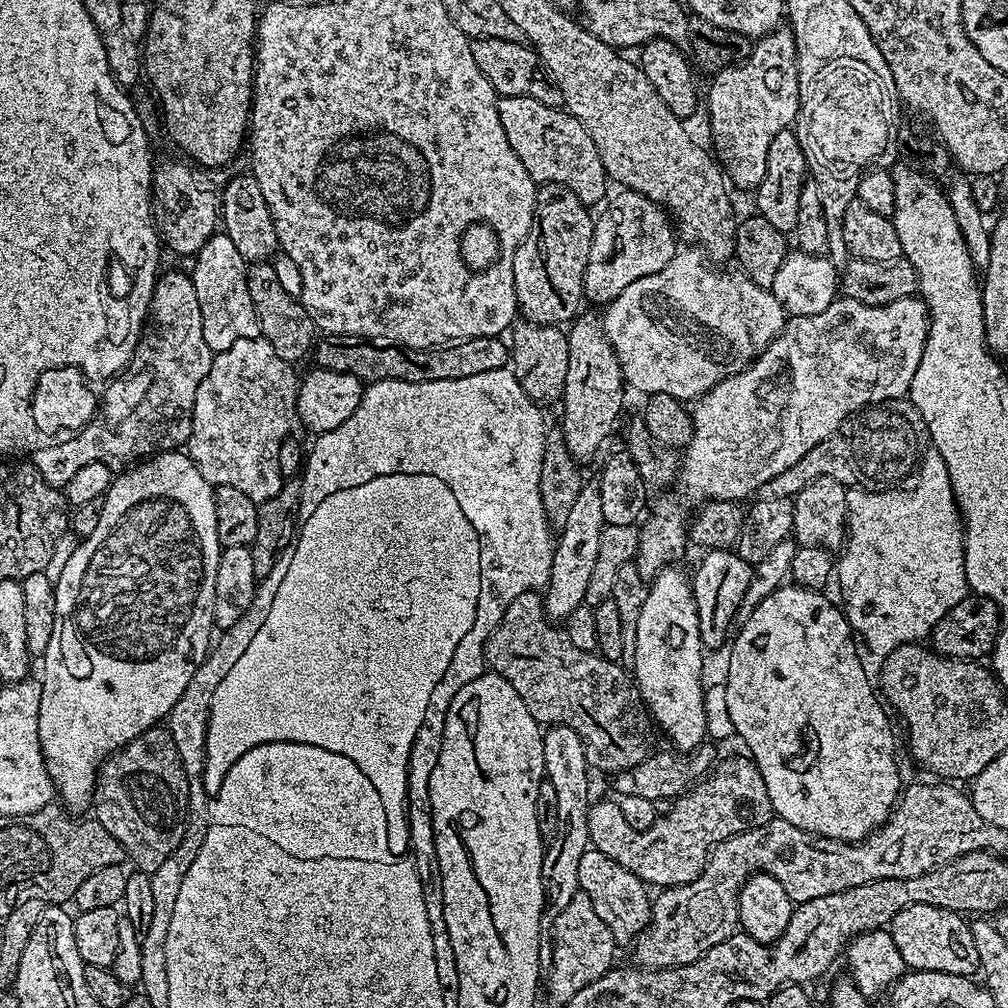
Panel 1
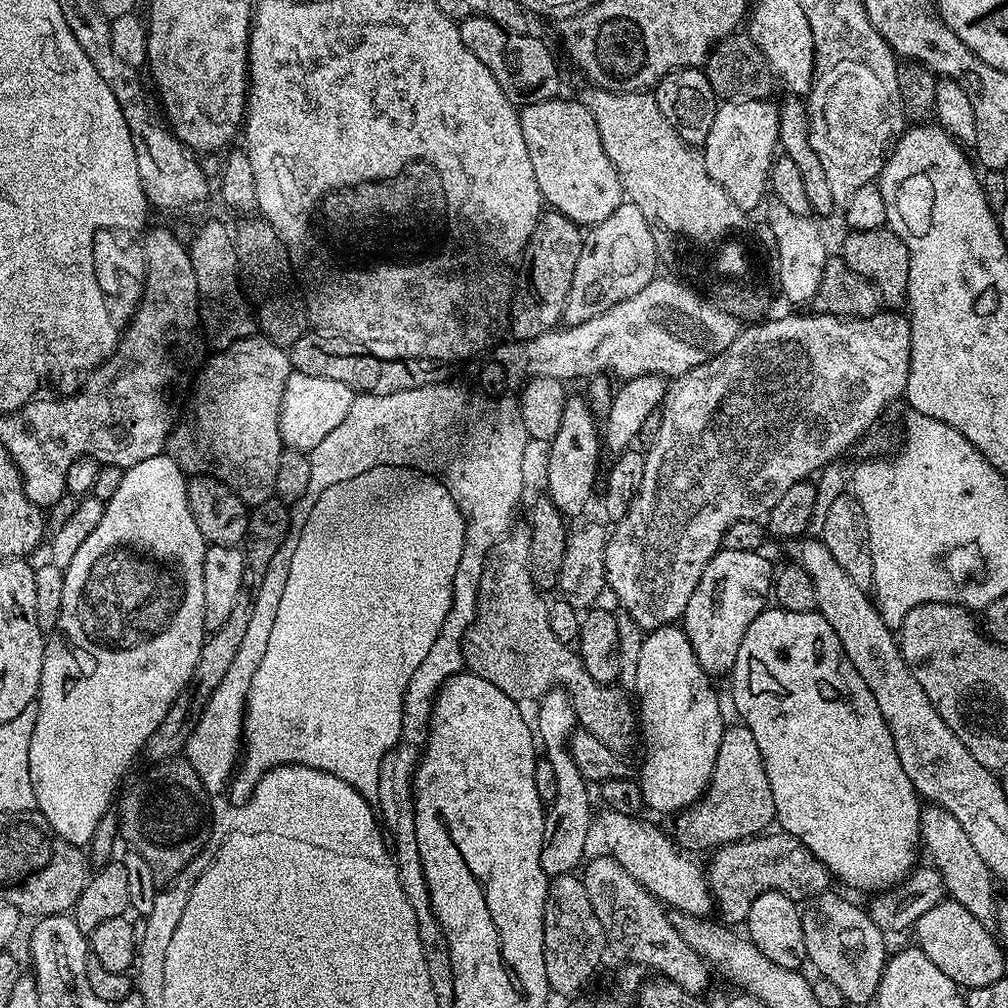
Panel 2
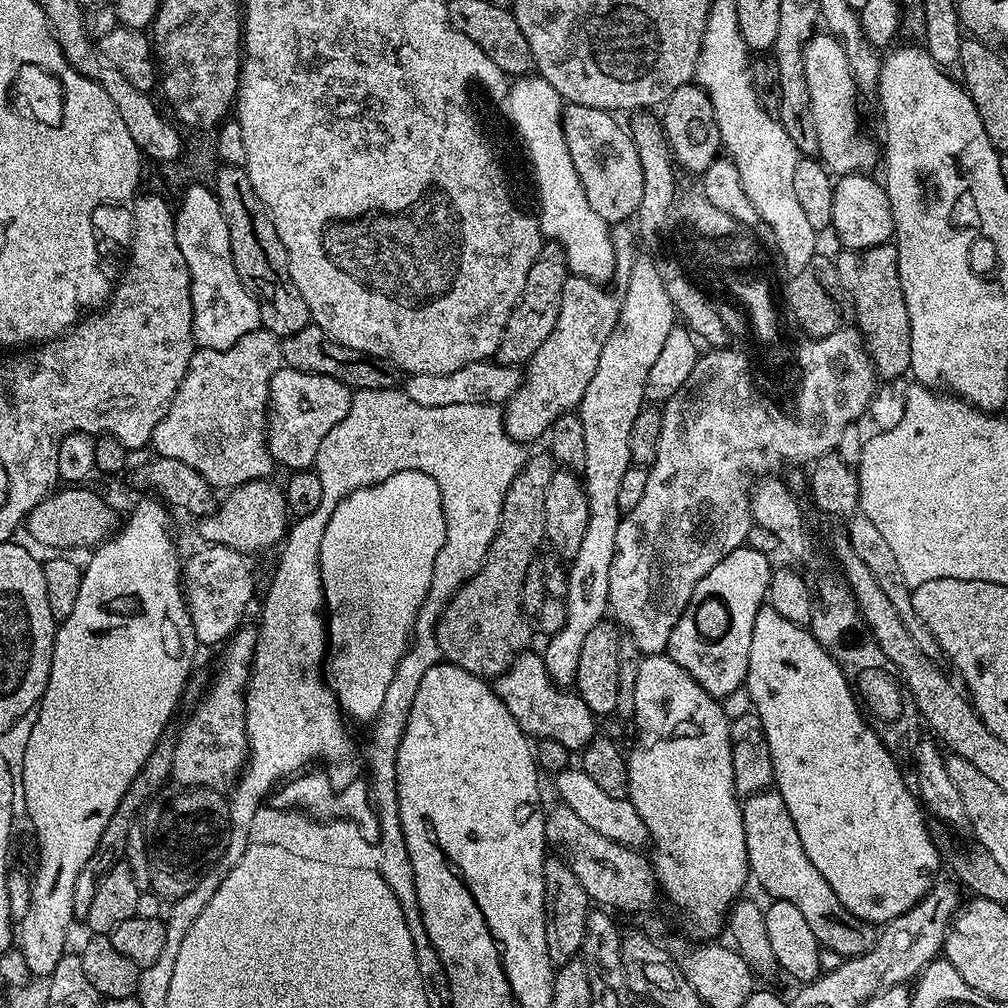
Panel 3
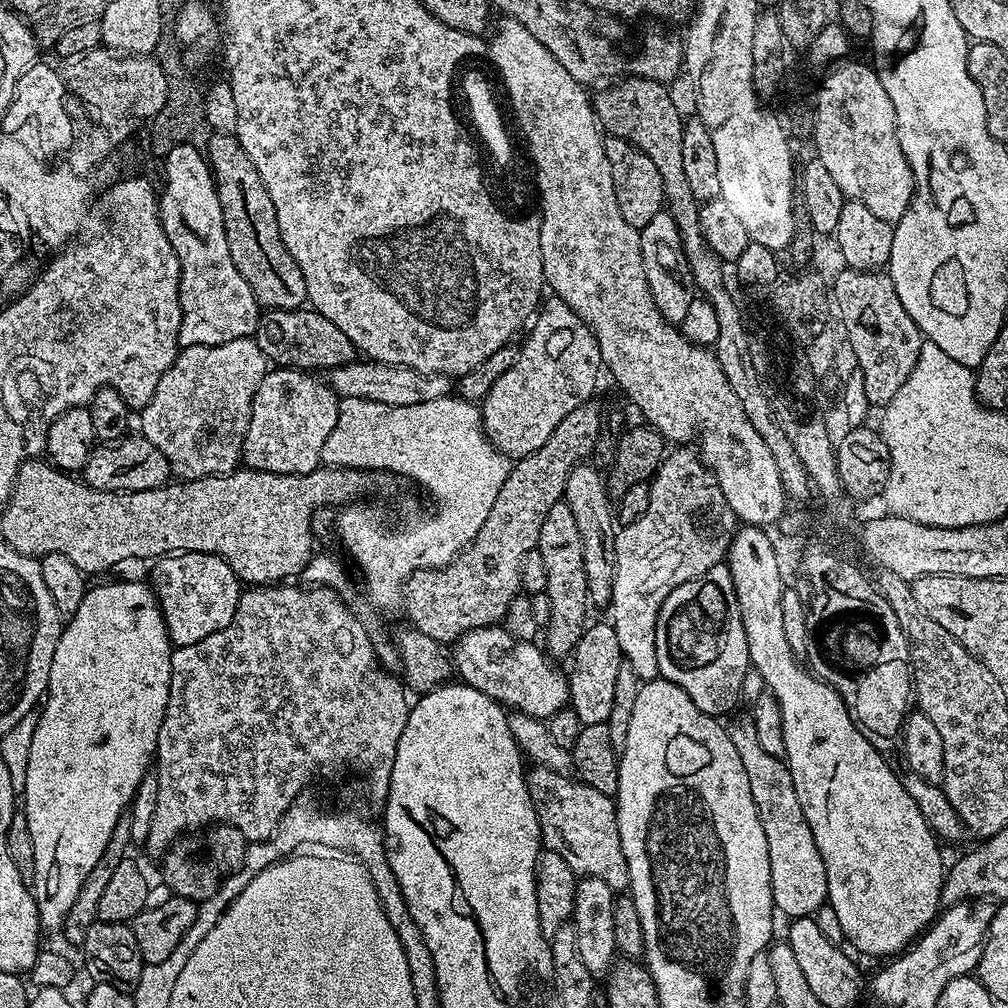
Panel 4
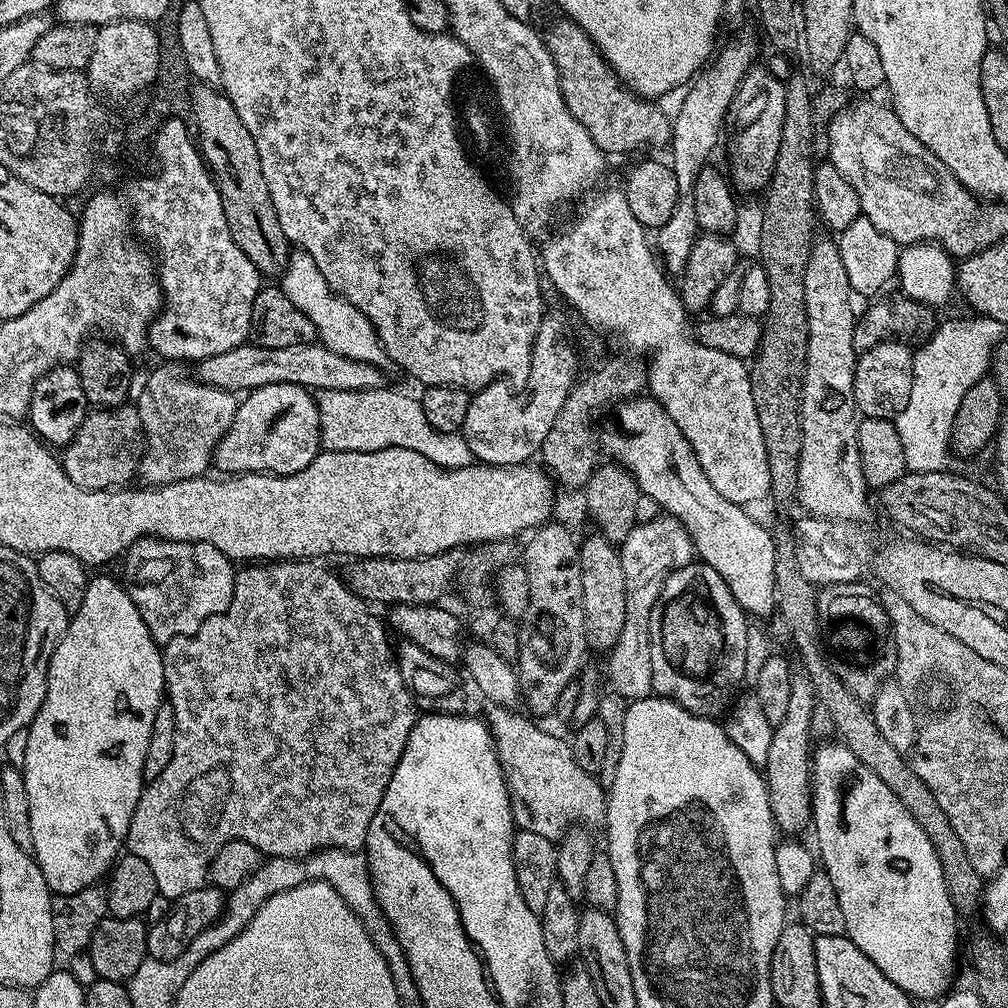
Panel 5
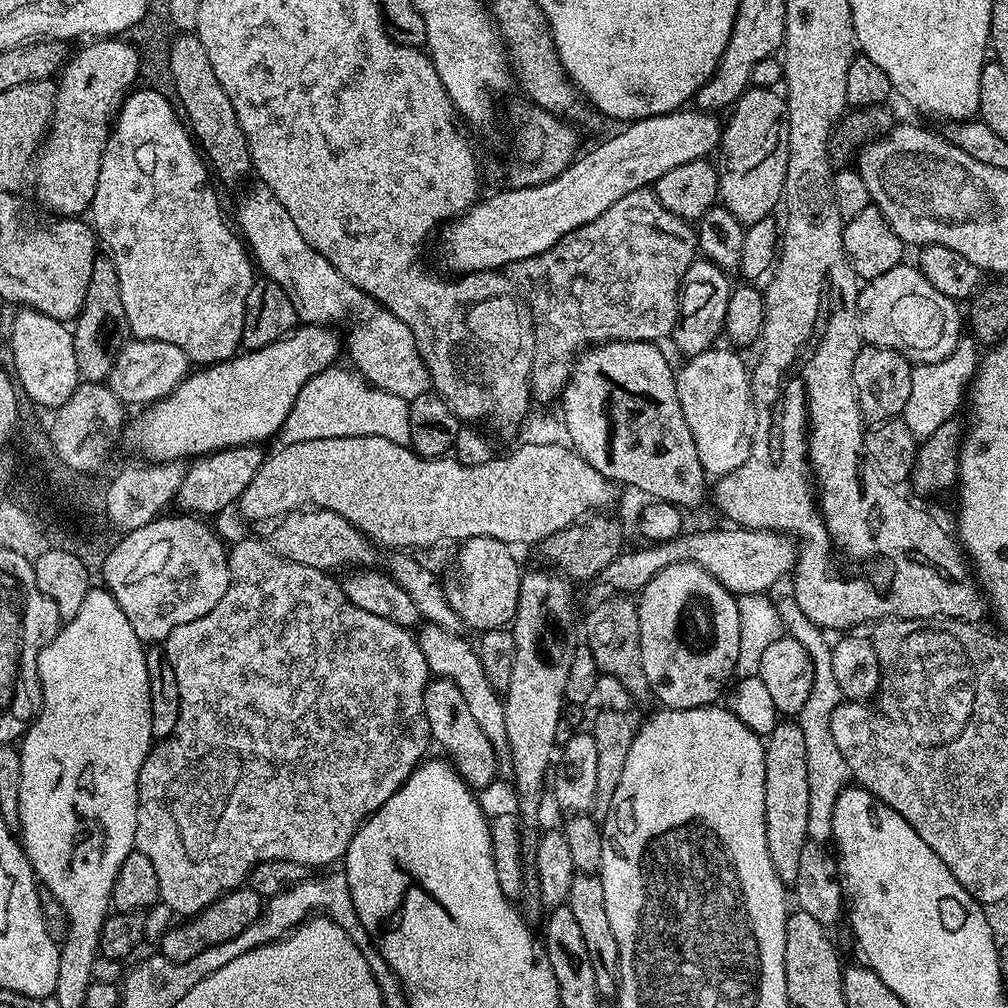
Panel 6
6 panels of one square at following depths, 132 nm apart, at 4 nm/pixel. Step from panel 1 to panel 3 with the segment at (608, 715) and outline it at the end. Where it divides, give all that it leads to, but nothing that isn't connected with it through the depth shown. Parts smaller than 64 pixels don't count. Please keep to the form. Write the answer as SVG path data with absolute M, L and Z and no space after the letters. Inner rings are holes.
M529 455L524 464L520 467L520 473L510 482L506 490L506 498L500 515L500 530L492 539L492 545L488 547L488 553L484 564L474 574L471 580L466 580L452 595L452 601L444 608L440 621L436 623L436 637L440 647L440 655L445 661L470 674L481 678L495 678L505 672L512 661L529 647L528 639L531 638L534 628L528 624L524 603L522 602L522 590L526 570L537 559L536 551L540 543L545 543L544 534L544 507L546 506L546 490L550 486L550 478L554 471L554 461L551 455L544 456Z

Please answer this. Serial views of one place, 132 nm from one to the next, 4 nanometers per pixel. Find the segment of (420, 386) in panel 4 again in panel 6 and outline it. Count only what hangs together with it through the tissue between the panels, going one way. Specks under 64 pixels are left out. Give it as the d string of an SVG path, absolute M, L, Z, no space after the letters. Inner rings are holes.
M132 338L127 342L121 343L118 351L115 353L112 369L106 383L109 388L114 390L114 394L120 399L121 404L125 406L131 406L131 404L146 406L152 404L155 400L160 400L163 396L168 396L188 375L190 375L188 355L182 350L178 350L178 346L173 346L171 342Z

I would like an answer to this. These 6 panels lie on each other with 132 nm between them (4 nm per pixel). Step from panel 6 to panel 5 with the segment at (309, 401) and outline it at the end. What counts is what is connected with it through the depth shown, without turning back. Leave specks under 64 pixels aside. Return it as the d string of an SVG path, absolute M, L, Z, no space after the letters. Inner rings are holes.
M391 386L375 388L374 390L326 390L316 396L316 405L320 415L320 446L321 449L341 452L342 450L358 450L367 454L370 450L382 450L383 448L409 448L418 450L430 462L437 464L439 468L464 468L473 463L474 457L470 446L466 446L463 435L460 432L439 432L426 422L426 414L422 410L419 399L414 395L407 396L404 392L395 392Z

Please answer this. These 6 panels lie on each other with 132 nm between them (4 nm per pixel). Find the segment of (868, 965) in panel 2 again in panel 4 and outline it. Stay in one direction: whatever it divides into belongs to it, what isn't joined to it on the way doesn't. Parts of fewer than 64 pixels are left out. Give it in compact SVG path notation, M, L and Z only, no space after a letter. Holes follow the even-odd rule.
M744 714L737 720L731 720L726 724L730 742L734 742L738 758L742 758L742 766L750 782L750 794L754 794L758 818L762 818L766 850L770 850L770 886L775 911L785 912L788 918L812 916L826 904L828 898L826 866L822 866L818 842L814 842L814 834L810 834L810 822L806 822L806 814L802 814L802 802L798 802L798 794L794 794L794 778L790 778L790 770L781 757L762 750L751 715Z

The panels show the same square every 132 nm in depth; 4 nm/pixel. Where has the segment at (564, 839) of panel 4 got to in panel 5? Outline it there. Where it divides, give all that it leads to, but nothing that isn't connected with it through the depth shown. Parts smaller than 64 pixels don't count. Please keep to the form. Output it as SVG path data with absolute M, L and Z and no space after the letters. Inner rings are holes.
M492 706L488 708L486 723L488 733L492 736L492 745L496 748L496 757L508 787L508 794L512 797L512 819L515 827L522 832L542 834L542 838L556 842L573 826L589 826L605 819L606 790L593 773L584 772L582 766L572 753L572 745L567 739L560 736L551 736L543 732L532 720L514 714L509 708Z

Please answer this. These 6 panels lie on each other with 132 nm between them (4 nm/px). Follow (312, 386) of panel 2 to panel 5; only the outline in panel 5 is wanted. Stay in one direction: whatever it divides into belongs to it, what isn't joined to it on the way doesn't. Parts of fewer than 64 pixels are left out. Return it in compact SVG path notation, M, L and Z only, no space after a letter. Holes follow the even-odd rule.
M293 384L262 386L251 389L245 396L248 397L237 403L234 422L230 422L226 434L216 444L215 467L220 467L224 474L262 472L269 476L289 476L306 470L306 466L310 466L310 462L314 462L314 458L322 450L316 396L309 389Z

